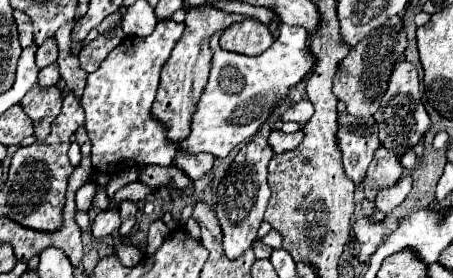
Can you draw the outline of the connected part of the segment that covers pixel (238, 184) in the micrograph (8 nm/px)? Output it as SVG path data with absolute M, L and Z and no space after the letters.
M267 120L261 126L261 130L253 136L253 140L247 142L239 150L239 154L235 156L225 178L217 186L215 212L219 218L221 230L223 230L223 250L225 250L227 258L231 258L231 260L243 256L243 252L253 246L253 242L257 238L259 224L263 222L263 214L265 214L267 200L271 194L269 184L267 184L267 164L275 154L267 142L269 134L271 134L271 120Z

